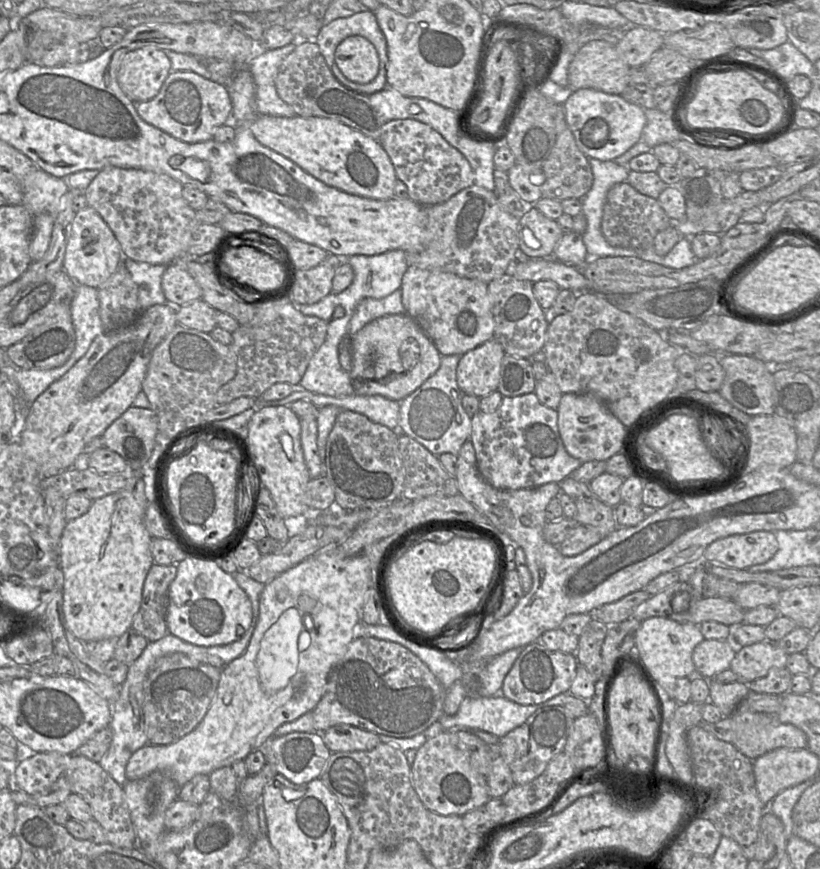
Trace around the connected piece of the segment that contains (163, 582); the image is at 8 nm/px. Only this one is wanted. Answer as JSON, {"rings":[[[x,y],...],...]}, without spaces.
{"rings":[[[153,564],[144,581],[140,609],[132,629],[148,642],[156,642],[168,634],[166,613],[168,591],[177,574],[177,566]]]}

